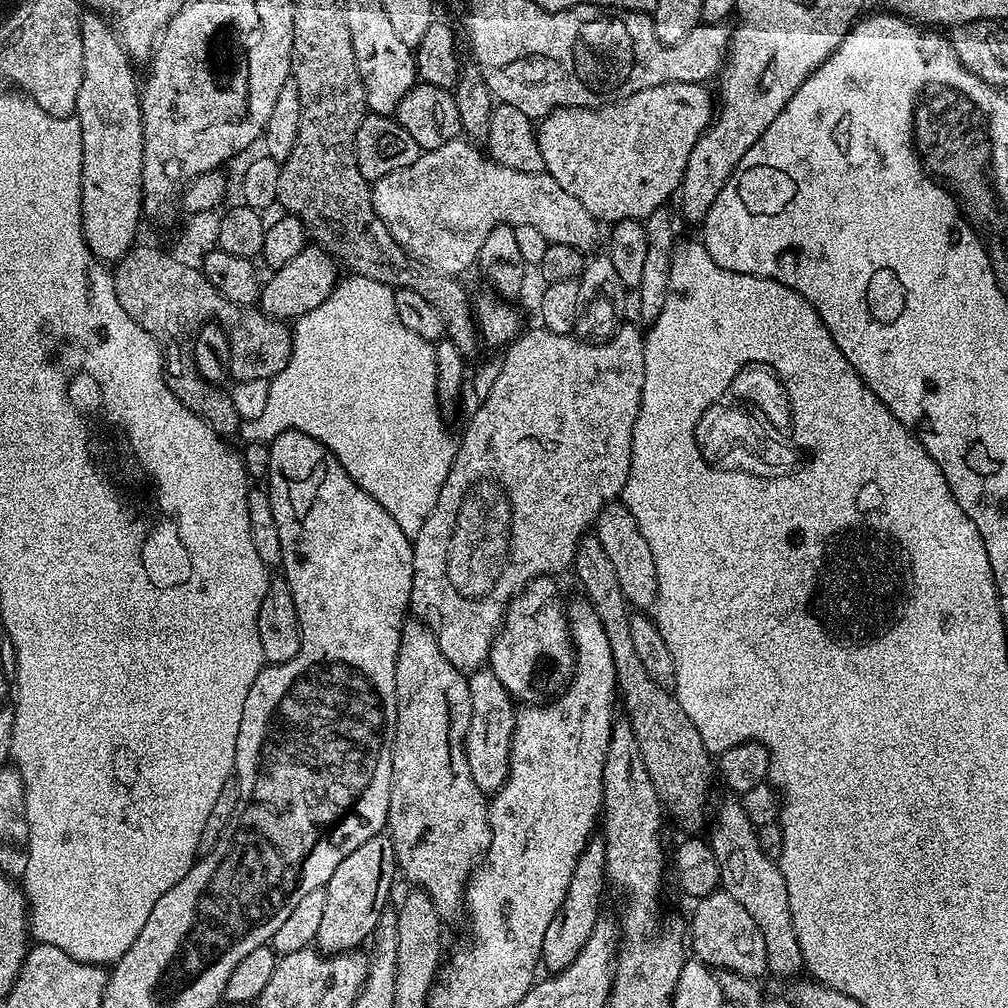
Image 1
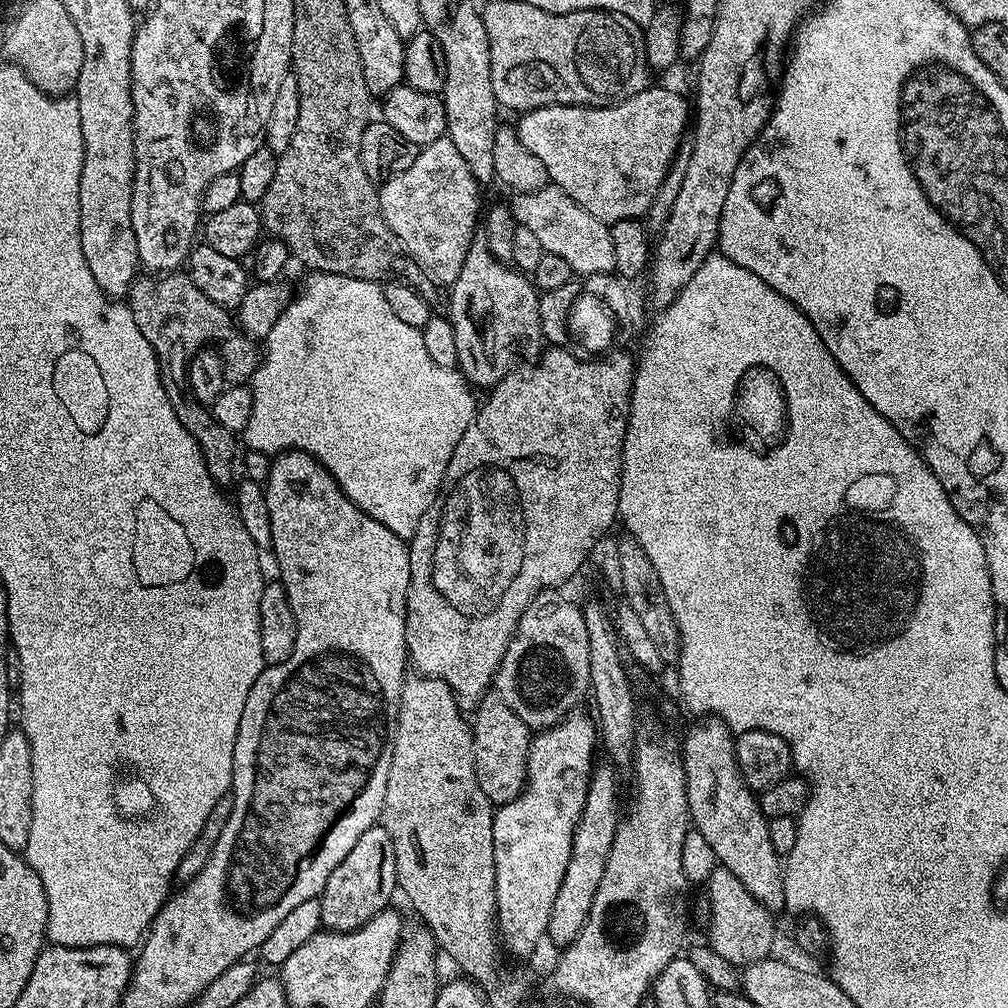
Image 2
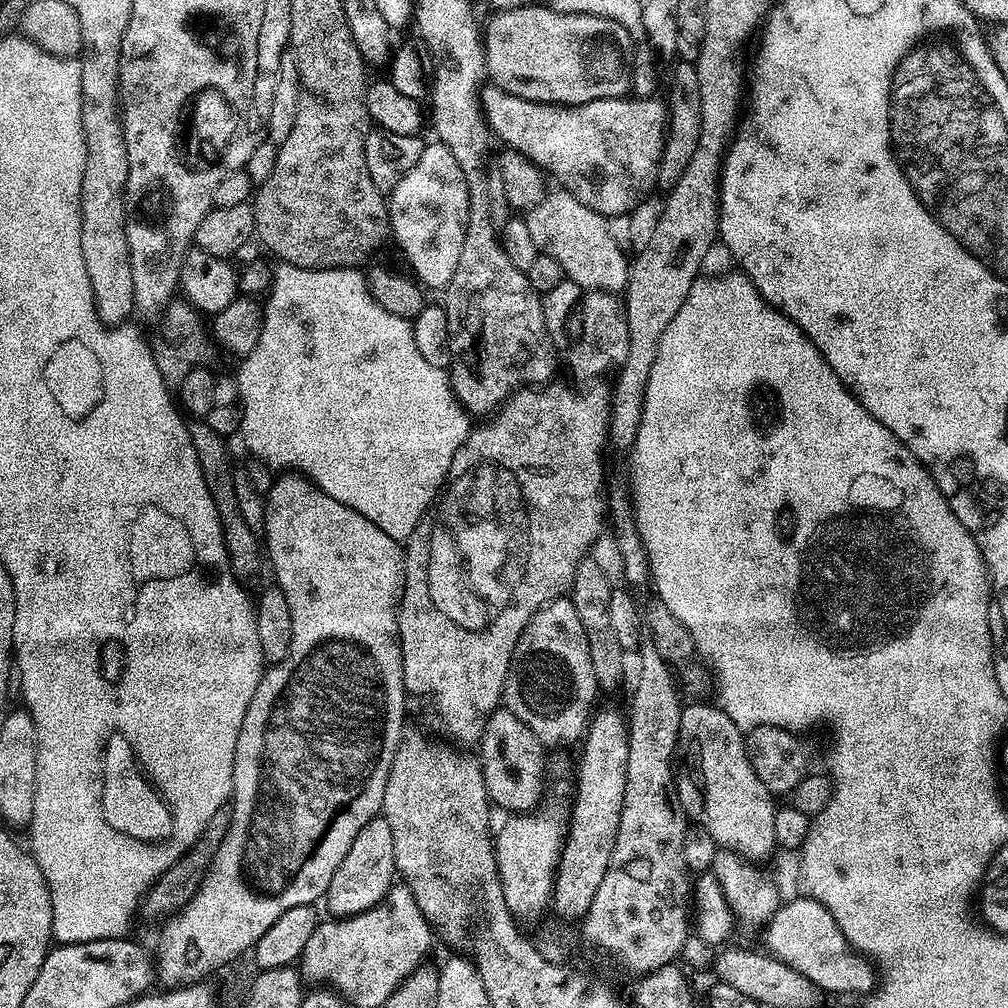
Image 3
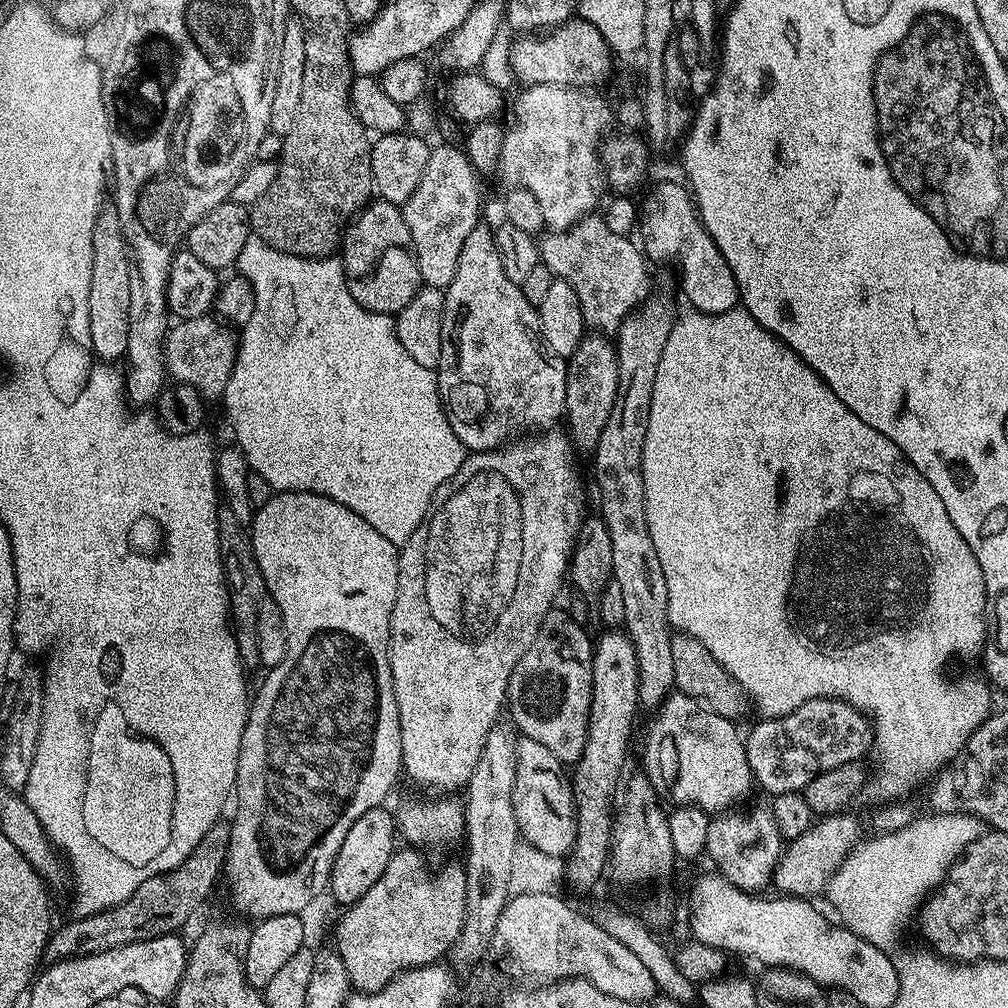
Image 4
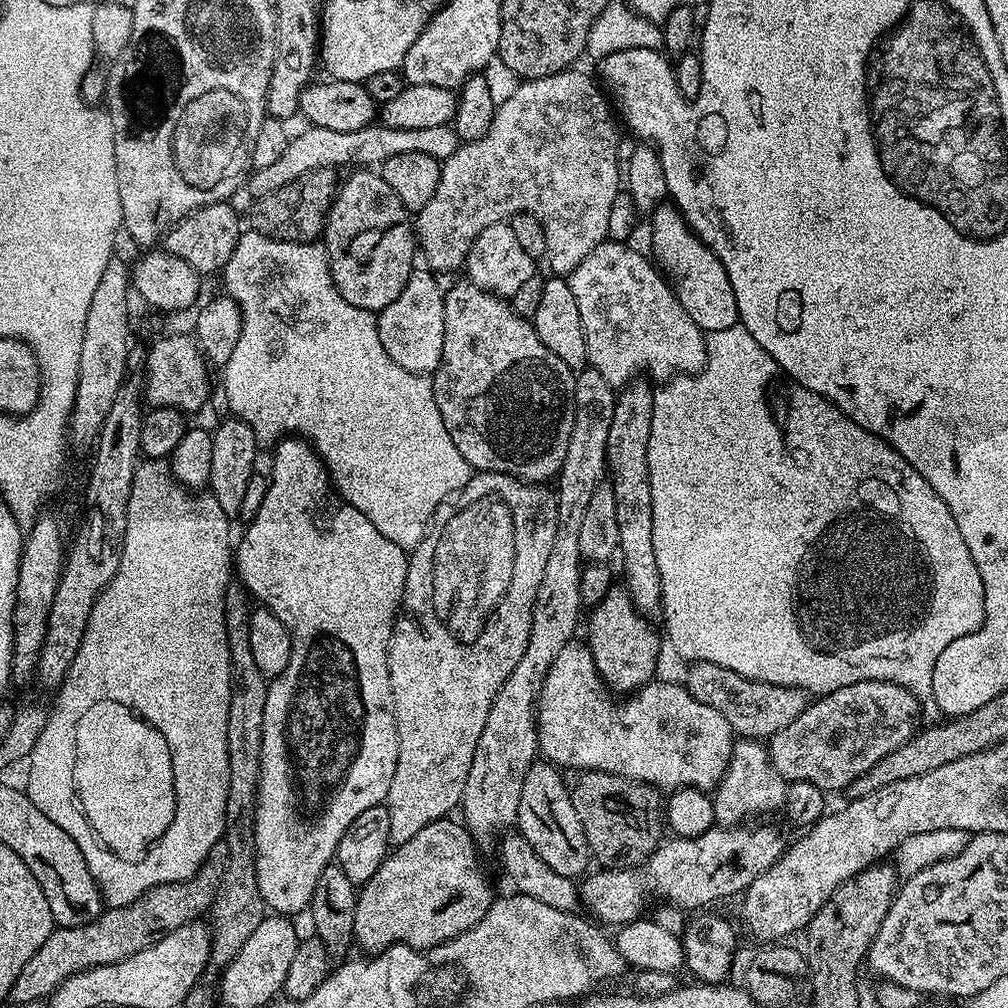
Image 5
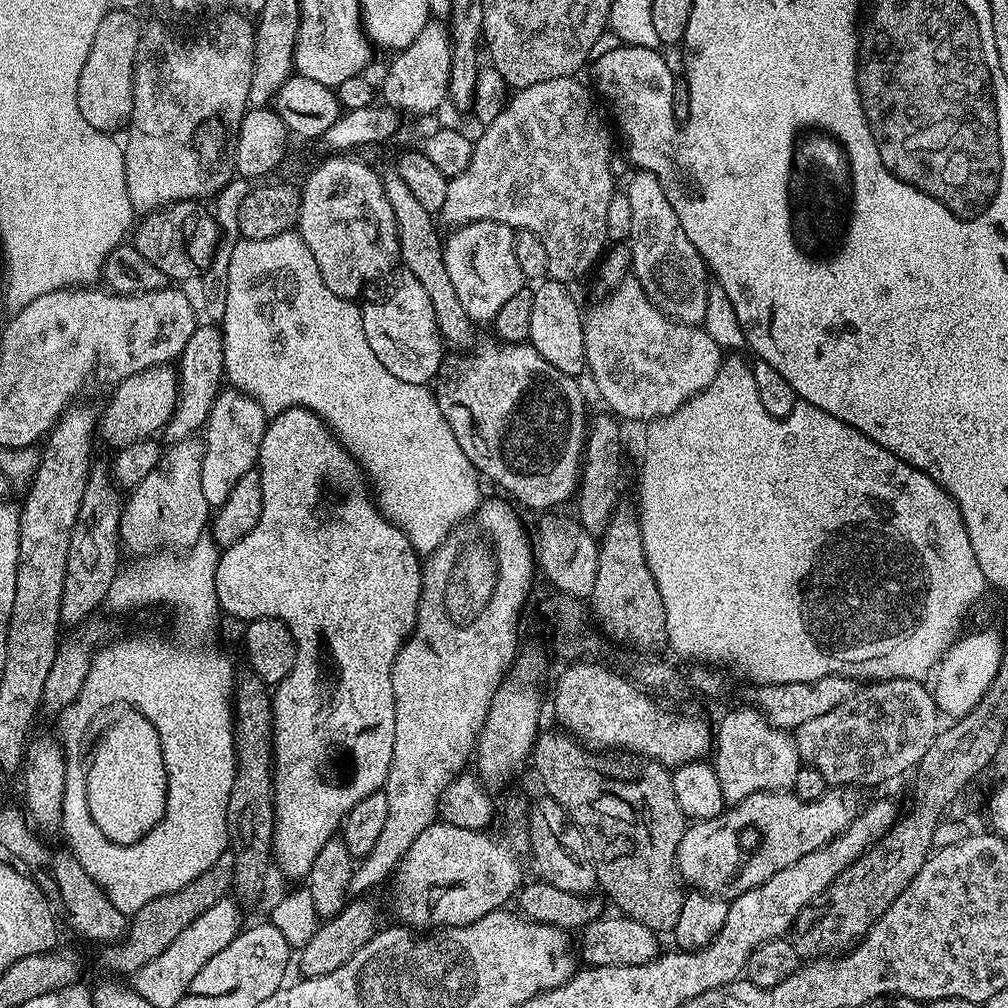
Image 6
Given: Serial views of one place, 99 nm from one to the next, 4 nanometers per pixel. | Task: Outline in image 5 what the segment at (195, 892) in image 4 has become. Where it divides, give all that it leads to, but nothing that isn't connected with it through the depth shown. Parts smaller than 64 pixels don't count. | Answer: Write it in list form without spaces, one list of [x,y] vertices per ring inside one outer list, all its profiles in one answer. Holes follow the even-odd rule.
[[[221,839],[188,880],[154,886],[134,902],[108,908],[101,912],[97,920],[91,920],[82,926],[53,927],[50,938],[46,938],[46,942],[42,942],[42,946],[34,950],[30,962],[22,966],[12,987],[11,1003],[26,1006],[35,1000],[43,1001],[51,997],[66,978],[94,966],[122,962],[122,958],[130,958],[130,954],[138,954],[138,950],[146,950],[146,946],[153,944],[165,932],[173,932],[178,930],[178,926],[199,921],[203,917],[200,915],[203,912],[205,915],[211,909],[214,894],[218,894],[218,882],[222,882],[222,874],[226,874],[227,861],[228,843]]]

